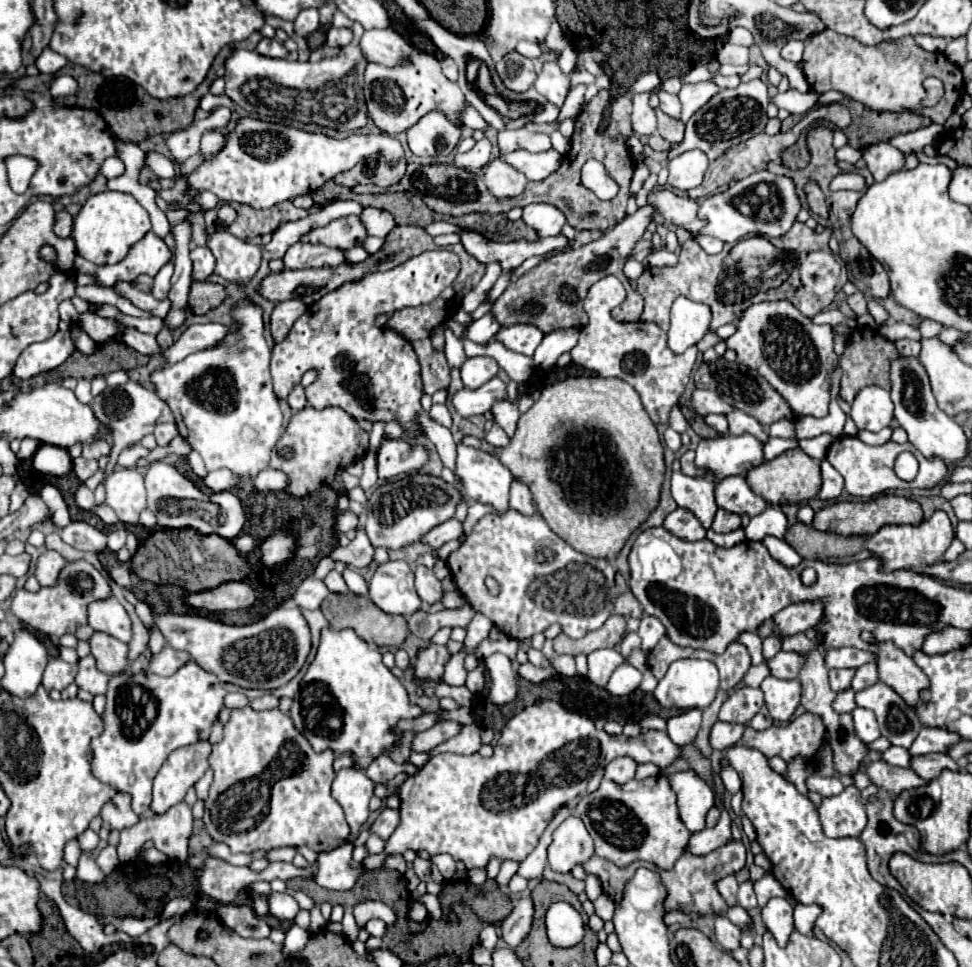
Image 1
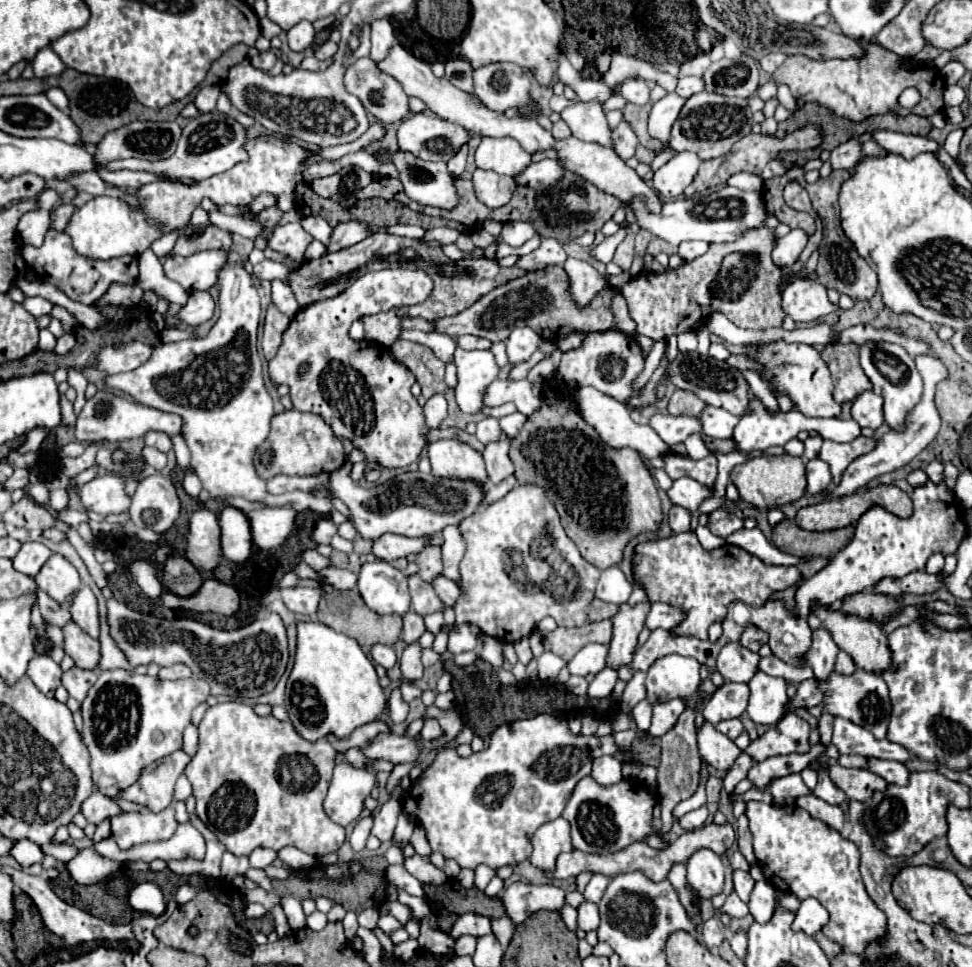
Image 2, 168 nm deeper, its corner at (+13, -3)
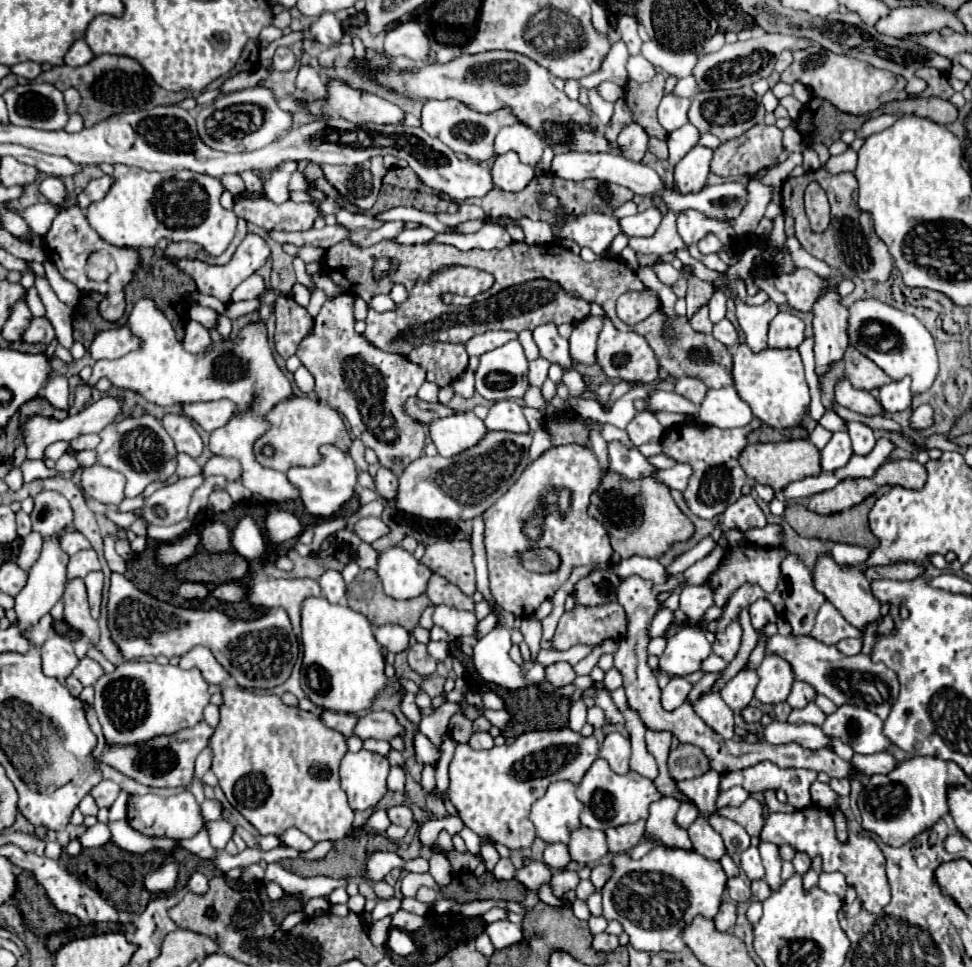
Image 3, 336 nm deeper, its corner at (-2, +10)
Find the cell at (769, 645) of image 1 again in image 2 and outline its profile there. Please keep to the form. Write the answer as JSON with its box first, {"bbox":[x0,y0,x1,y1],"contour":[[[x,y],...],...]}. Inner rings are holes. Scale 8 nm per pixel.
{"bbox":[739,625,767,653],"contour":[[[749,625],[745,631],[743,631],[743,635],[741,635],[741,639],[739,639],[739,643],[743,645],[743,647],[747,647],[747,649],[751,649],[753,653],[757,653],[759,651],[759,647],[763,645],[763,643],[767,643],[767,633],[765,631],[761,631],[759,627],[755,627],[755,625]]]}

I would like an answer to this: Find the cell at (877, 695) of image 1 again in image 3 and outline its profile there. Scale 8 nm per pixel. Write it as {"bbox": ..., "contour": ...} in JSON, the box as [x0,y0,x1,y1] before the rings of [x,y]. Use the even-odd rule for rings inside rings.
{"bbox":[768,636,900,720],"contour":[[[772,636],[768,642],[768,654],[778,654],[792,664],[796,680],[804,680],[814,686],[818,694],[830,698],[836,706],[854,704],[872,710],[882,720],[888,718],[890,708],[894,706],[900,684],[896,672],[884,666],[882,662],[872,662],[872,654],[844,656],[836,646],[826,646],[810,636]]]}

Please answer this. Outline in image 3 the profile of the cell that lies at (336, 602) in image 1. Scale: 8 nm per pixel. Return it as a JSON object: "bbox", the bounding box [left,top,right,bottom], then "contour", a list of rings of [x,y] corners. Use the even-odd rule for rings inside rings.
{"bbox":[346,570,430,632],"contour":[[[364,570],[362,574],[358,574],[346,588],[346,598],[348,598],[348,606],[360,614],[364,614],[372,626],[384,626],[384,624],[398,624],[402,628],[406,628],[408,632],[412,632],[418,626],[418,620],[424,612],[424,608],[430,604],[428,596],[422,594],[418,598],[410,598],[410,600],[394,600],[388,598],[380,586],[380,578],[376,574],[376,570]]]}

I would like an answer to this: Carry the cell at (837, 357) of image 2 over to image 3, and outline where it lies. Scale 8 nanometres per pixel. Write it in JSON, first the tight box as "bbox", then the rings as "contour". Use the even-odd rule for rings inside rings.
{"bbox":[844,346,892,390],"contour":[[[848,346],[848,350],[844,352],[844,364],[846,364],[846,376],[850,378],[854,388],[874,390],[892,380],[888,378],[888,374],[884,374],[882,368],[878,368],[870,358],[866,358],[854,346]]]}

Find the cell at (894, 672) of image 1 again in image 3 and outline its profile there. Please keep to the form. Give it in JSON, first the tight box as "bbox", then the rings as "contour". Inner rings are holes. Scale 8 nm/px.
{"bbox":[814,556,882,630],"contour":[[[830,556],[826,558],[820,558],[816,562],[816,568],[814,568],[814,586],[820,594],[824,594],[824,598],[828,602],[832,602],[836,606],[836,610],[840,610],[840,614],[844,614],[844,618],[856,626],[858,630],[866,630],[870,624],[878,624],[882,620],[882,614],[880,614],[880,602],[878,598],[872,594],[870,590],[870,580],[854,566],[850,568],[844,568],[840,564],[836,564]]]}

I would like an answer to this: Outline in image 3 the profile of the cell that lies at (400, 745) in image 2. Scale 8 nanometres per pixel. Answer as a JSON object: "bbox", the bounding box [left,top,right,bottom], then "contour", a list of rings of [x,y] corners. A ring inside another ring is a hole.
{"bbox":[354,712,404,740],"contour":[[[368,712],[360,718],[354,730],[356,736],[362,740],[374,738],[374,740],[392,740],[396,736],[404,734],[404,726],[398,722],[398,718],[392,712]]]}

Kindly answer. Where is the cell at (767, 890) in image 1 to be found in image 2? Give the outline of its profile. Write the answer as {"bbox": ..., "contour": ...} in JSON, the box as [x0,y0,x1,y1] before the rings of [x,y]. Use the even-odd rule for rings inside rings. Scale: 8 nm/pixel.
{"bbox":[733,869,755,903],"contour":[[[735,869],[733,871],[733,885],[735,885],[735,893],[747,903],[749,901],[749,895],[753,891],[753,885],[755,885],[755,881],[751,879],[751,875],[747,871]]]}

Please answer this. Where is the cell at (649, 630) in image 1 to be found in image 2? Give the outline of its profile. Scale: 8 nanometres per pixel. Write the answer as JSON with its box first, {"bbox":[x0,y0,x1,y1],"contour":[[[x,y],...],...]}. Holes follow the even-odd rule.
{"bbox":[645,603,685,629],"contour":[[[653,603],[645,625],[649,629],[673,629],[677,627],[677,623],[681,623],[681,619],[685,619],[685,611],[681,611],[679,607],[669,607],[667,603]]]}

